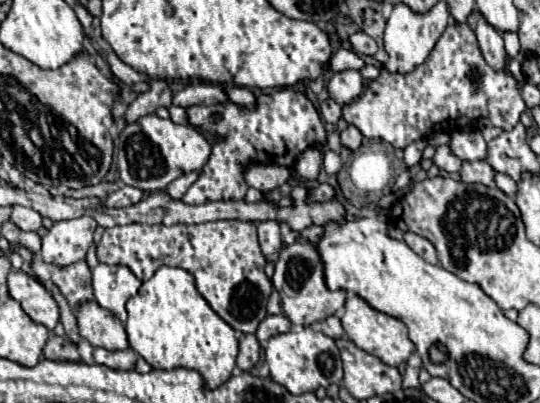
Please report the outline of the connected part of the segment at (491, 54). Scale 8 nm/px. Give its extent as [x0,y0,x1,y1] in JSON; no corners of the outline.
[476,18,508,70]

